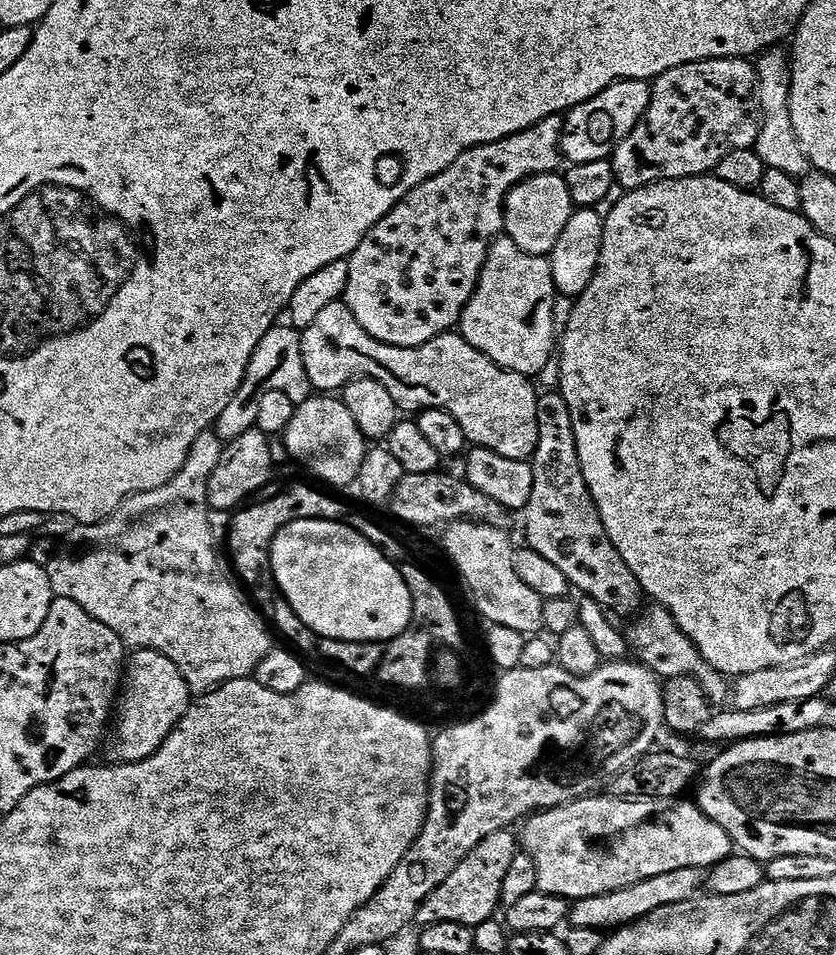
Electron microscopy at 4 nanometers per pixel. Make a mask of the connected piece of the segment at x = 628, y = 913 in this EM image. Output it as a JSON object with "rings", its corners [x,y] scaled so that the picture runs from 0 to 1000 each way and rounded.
{"rings":[[[801,911],[801,915],[787,915],[787,919],[778,919],[773,924],[734,932],[730,936],[715,936],[711,940],[690,942],[682,951],[683,971],[697,970],[727,978],[738,972],[748,972],[751,968],[762,968],[768,961],[792,953],[792,949],[806,949],[824,942],[823,919],[824,911]]]}

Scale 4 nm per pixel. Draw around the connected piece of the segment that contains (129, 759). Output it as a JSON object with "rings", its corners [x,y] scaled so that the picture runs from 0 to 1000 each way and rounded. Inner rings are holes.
{"rings":[[[178,679],[159,682],[152,688],[141,726],[141,745],[136,750],[139,775],[130,774],[129,787],[141,800],[164,800],[183,792],[211,763],[227,736],[227,721],[218,702],[194,685]]]}

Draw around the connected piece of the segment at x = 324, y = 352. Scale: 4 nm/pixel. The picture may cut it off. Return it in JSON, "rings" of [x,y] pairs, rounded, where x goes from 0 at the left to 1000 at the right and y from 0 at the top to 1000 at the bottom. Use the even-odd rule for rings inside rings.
{"rings":[[[403,316],[390,320],[390,325],[384,325],[380,333],[376,333],[376,337],[371,337],[371,341],[362,345],[359,361],[361,362],[361,379],[366,392],[371,396],[374,407],[383,413],[402,413],[406,406],[415,404],[420,398],[423,400],[445,399],[447,401],[457,401],[462,404],[462,408],[467,410],[471,421],[478,429],[488,434],[501,434],[510,430],[511,427],[523,427],[524,429],[533,429],[533,434],[543,434],[543,438],[548,438],[548,446],[553,446],[556,462],[561,466],[580,469],[581,471],[591,471],[591,475],[600,475],[600,480],[615,480],[616,482],[635,483],[636,477],[641,474],[644,467],[644,409],[635,397],[618,390],[608,390],[603,385],[598,385],[586,375],[581,375],[581,371],[577,371],[572,366],[567,366],[567,362],[562,362],[562,358],[557,358],[555,353],[544,347],[530,348],[524,354],[519,354],[514,358],[510,358],[505,362],[495,362],[494,364],[477,364],[476,362],[467,362],[452,358],[447,354],[443,354],[443,350],[438,350],[438,346],[433,346],[433,341],[428,341],[428,333],[423,333],[423,329],[419,329],[419,325],[410,316]]]}

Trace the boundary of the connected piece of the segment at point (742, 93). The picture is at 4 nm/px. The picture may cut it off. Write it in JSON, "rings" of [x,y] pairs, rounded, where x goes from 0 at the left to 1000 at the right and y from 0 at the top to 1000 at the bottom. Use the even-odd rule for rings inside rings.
{"rings":[[[895,61],[836,63],[797,73],[780,88],[775,118],[730,164],[736,192],[761,201],[791,188],[844,184],[878,157],[903,156],[911,127],[908,94],[904,68]]]}

